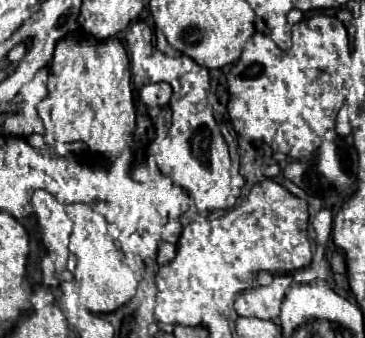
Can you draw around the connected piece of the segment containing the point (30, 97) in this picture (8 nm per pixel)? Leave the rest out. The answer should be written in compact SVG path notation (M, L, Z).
M42 81L40 85L38 85L38 83L32 83L32 85L26 85L26 87L22 89L22 97L24 97L26 105L32 105L32 107L36 107L46 95L48 95L46 81Z

